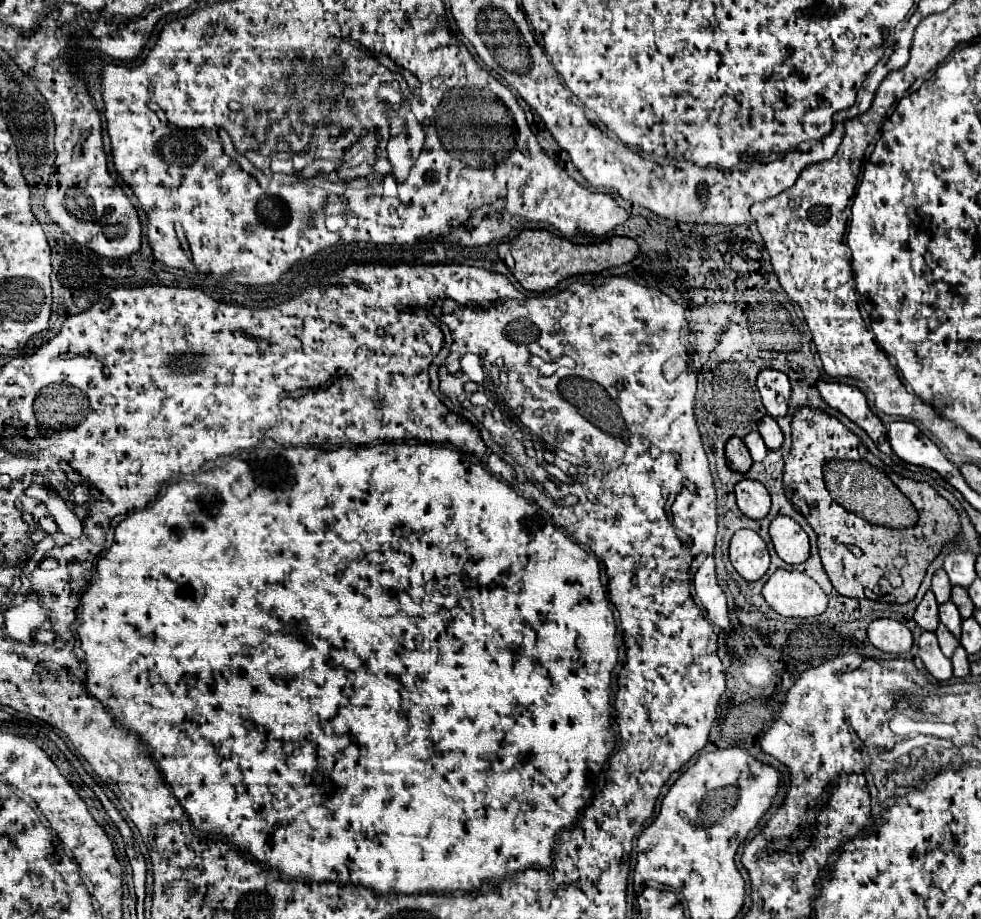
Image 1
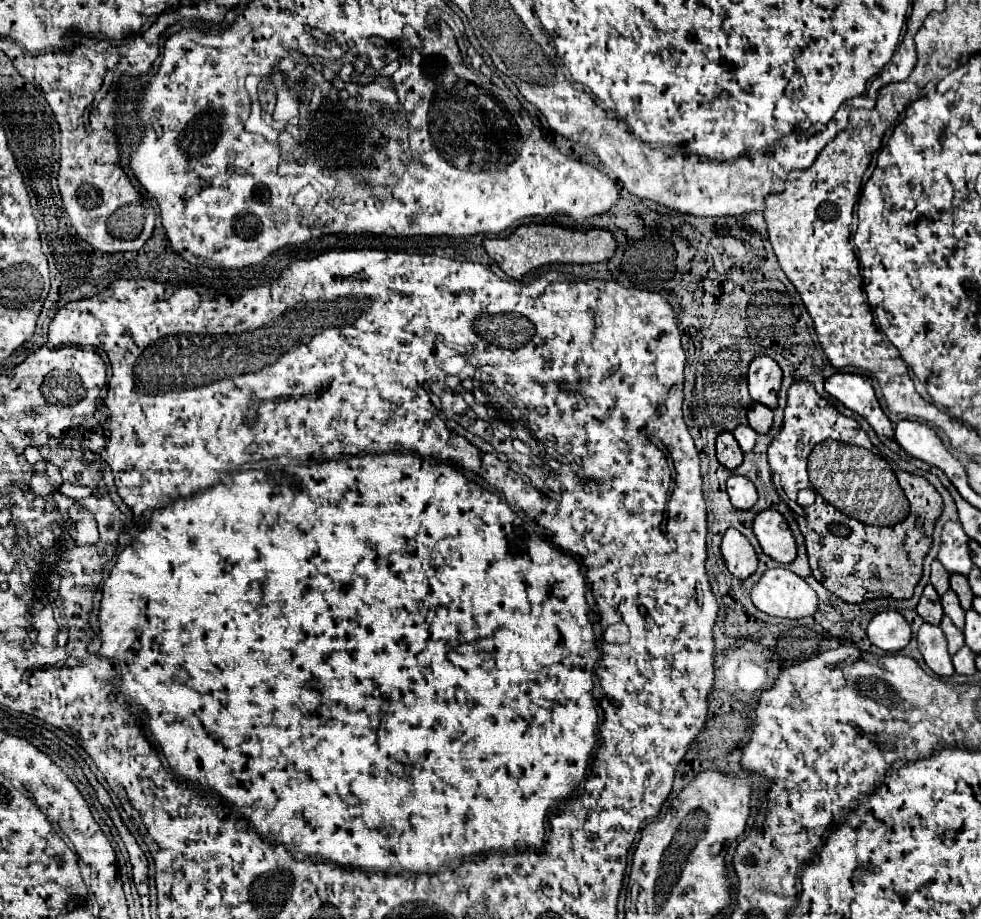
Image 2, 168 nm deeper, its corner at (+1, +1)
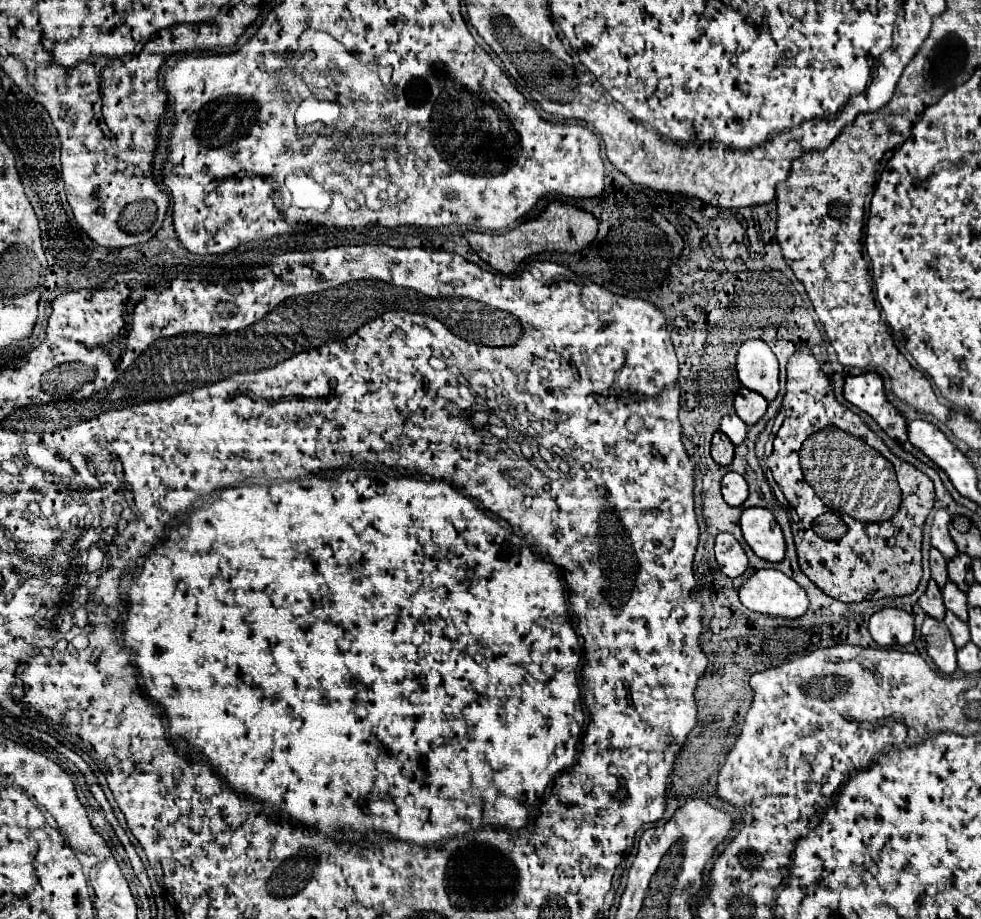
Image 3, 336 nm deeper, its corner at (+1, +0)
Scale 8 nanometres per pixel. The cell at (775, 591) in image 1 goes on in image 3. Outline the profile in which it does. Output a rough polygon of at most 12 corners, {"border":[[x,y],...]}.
{"border":[[777,569],[739,589],[749,611],[787,619],[809,607],[805,589]]}

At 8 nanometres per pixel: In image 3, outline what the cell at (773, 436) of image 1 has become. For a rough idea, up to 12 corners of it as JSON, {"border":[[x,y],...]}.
{"border":[[745,387],[735,395],[735,413],[755,425],[767,411],[767,401]]}

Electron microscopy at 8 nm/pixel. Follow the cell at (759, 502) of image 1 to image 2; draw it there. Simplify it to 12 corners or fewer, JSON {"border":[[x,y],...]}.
{"border":[[745,476],[727,480],[731,504],[747,510],[757,502],[757,490]]}

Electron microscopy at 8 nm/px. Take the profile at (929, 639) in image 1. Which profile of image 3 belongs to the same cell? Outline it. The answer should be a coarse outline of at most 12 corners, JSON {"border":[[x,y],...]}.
{"border":[[925,617],[925,649],[941,673],[957,669],[945,623]]}

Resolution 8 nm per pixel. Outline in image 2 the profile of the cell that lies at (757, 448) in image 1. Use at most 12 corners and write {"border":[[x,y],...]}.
{"border":[[737,426],[733,436],[743,452],[755,446],[757,432],[749,426]]}

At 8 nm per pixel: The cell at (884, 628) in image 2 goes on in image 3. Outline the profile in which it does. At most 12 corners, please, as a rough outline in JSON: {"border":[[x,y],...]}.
{"border":[[881,609],[869,633],[881,647],[909,645],[913,617]]}

